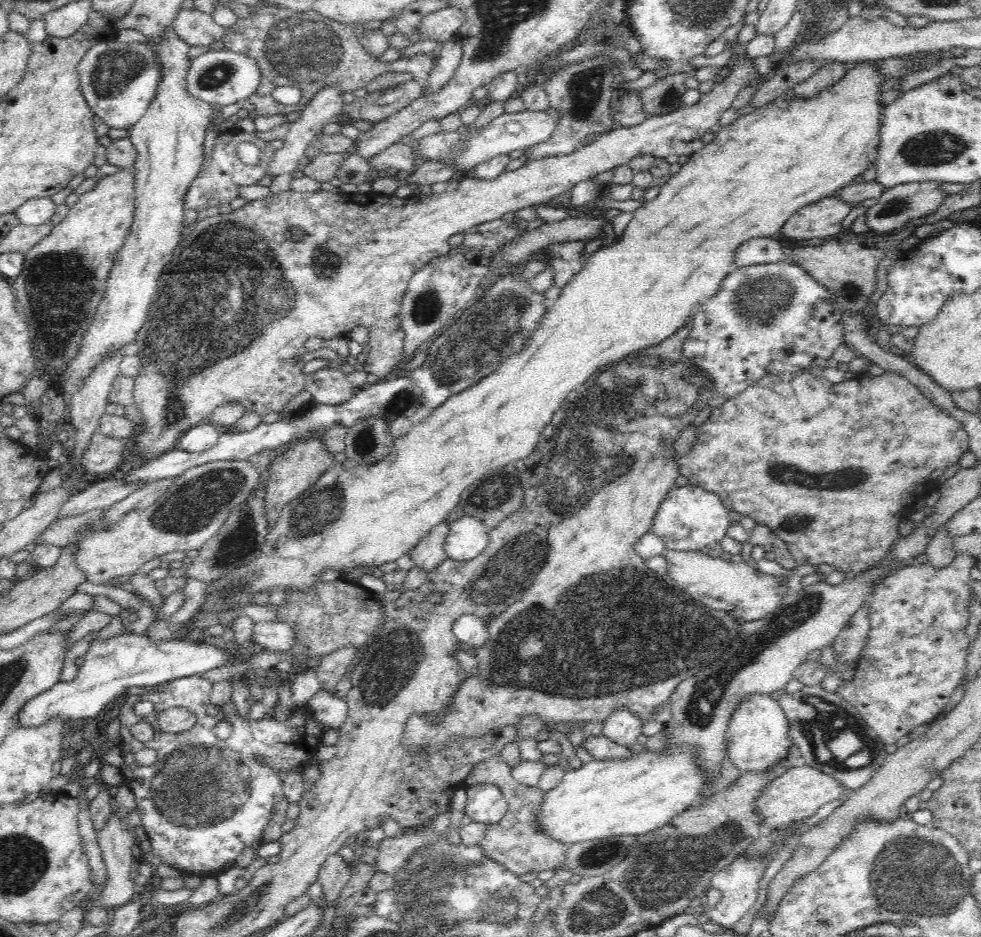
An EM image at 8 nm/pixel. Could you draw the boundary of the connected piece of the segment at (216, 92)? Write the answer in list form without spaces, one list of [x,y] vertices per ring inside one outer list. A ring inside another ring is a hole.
[[[224,49],[209,50],[190,62],[187,74],[187,87],[194,98],[221,107],[242,104],[258,90],[262,73],[252,57]]]

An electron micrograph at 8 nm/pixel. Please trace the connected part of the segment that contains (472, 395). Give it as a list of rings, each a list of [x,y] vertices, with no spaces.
[[[866,61],[858,64],[849,65],[842,80],[838,80],[834,86],[826,88],[814,98],[794,97],[791,101],[784,98],[769,103],[764,107],[756,109],[751,114],[738,117],[733,123],[723,126],[712,139],[706,143],[697,153],[690,156],[689,161],[680,167],[679,172],[671,177],[667,177],[658,183],[658,195],[646,201],[638,209],[632,212],[631,221],[626,226],[621,238],[616,238],[612,244],[600,246],[597,251],[592,252],[586,259],[585,267],[576,267],[576,271],[571,276],[569,283],[561,288],[560,296],[555,302],[551,303],[546,316],[542,316],[536,330],[532,332],[528,344],[519,353],[509,354],[506,360],[500,362],[498,370],[490,376],[472,384],[470,388],[458,394],[453,394],[448,400],[444,401],[439,407],[432,410],[431,415],[427,416],[422,422],[416,423],[409,432],[402,437],[396,438],[393,442],[392,452],[382,461],[372,462],[372,464],[354,464],[348,460],[336,463],[330,470],[326,470],[310,488],[304,490],[298,498],[288,502],[276,524],[269,528],[269,532],[260,548],[260,556],[250,564],[244,564],[236,570],[232,570],[218,578],[212,580],[207,586],[208,598],[200,607],[200,610],[222,611],[226,609],[241,611],[244,606],[252,603],[252,597],[257,592],[270,593],[270,591],[297,592],[310,594],[318,582],[318,574],[326,570],[338,570],[339,572],[349,572],[353,568],[363,566],[363,568],[380,567],[384,562],[394,562],[401,556],[408,555],[413,546],[424,536],[433,526],[445,522],[452,508],[456,508],[460,494],[470,486],[470,482],[478,480],[488,470],[499,469],[514,462],[528,458],[538,442],[542,439],[544,427],[550,423],[554,412],[557,410],[566,411],[570,408],[569,402],[565,399],[569,392],[586,383],[602,366],[609,363],[616,363],[623,360],[627,355],[635,351],[646,349],[666,341],[677,331],[680,331],[688,322],[694,311],[704,300],[714,296],[720,288],[723,278],[728,274],[728,262],[732,264],[734,252],[741,244],[752,238],[770,237],[781,232],[781,228],[786,221],[803,206],[816,202],[824,196],[835,194],[836,190],[844,188],[849,182],[862,174],[872,162],[877,160],[877,150],[880,142],[880,127],[883,119],[882,101],[880,100],[880,86],[884,76],[879,73],[878,61]]]

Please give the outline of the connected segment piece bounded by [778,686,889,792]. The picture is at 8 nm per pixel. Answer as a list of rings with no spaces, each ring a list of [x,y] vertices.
[[[804,686],[795,693],[782,693],[778,702],[788,719],[790,739],[805,764],[840,780],[848,792],[867,784],[889,755],[876,731],[837,694],[820,686]]]

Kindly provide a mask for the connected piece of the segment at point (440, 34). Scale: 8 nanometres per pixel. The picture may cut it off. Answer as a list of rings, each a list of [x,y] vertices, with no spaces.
[[[450,5],[426,14],[418,24],[418,35],[420,35],[420,40],[435,40],[441,45],[456,38],[464,22],[466,22],[466,13]]]

